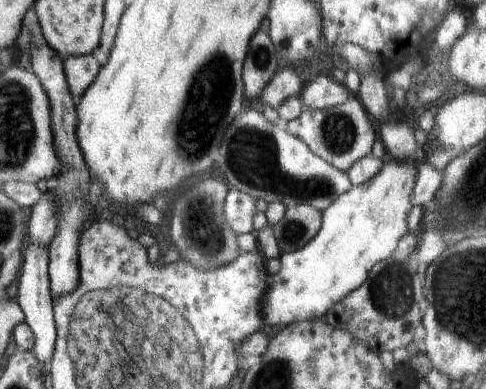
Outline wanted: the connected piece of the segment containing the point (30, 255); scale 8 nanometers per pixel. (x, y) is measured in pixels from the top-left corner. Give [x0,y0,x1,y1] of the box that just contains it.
[17,241,56,366]

